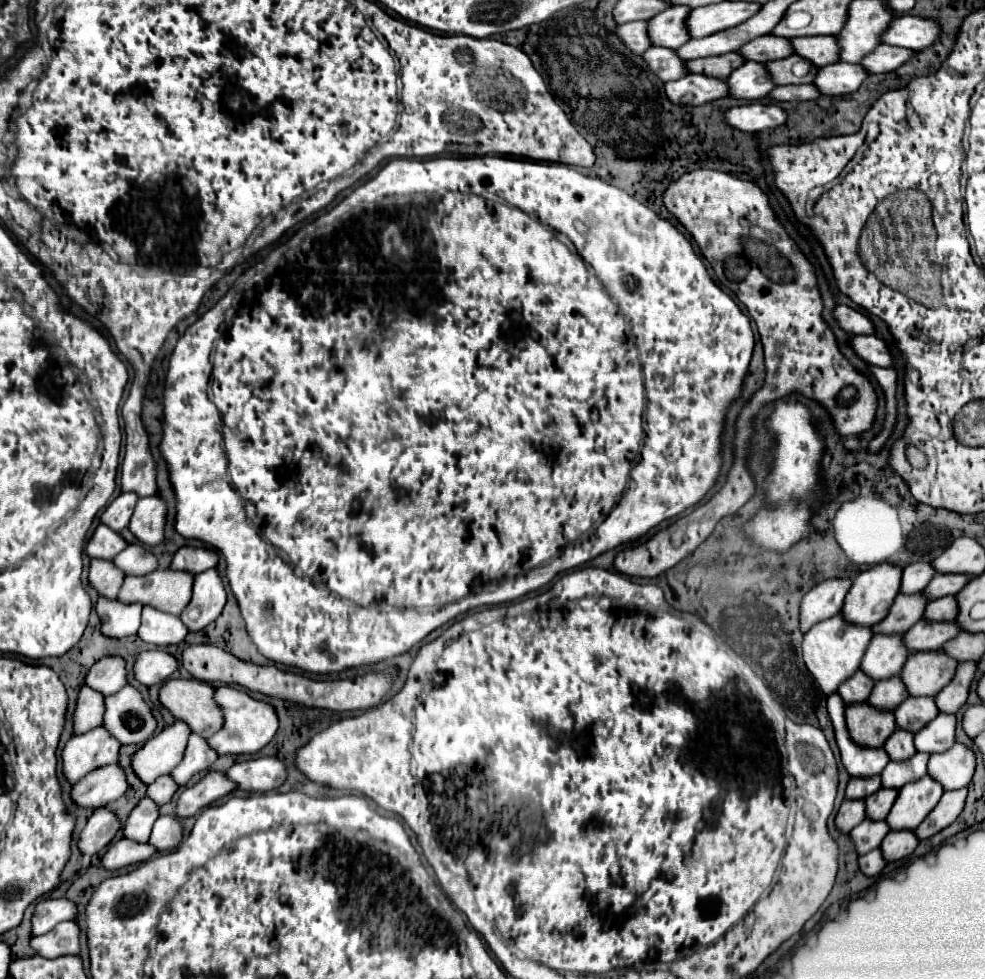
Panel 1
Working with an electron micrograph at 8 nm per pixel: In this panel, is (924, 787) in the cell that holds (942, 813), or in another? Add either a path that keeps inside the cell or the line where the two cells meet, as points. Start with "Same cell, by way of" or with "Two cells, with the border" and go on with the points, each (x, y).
Two cells, with the border (915, 831), (917, 826), (920, 826), (921, 822), (924, 822), (925, 818), (932, 813), (933, 808), (941, 801), (946, 791)

